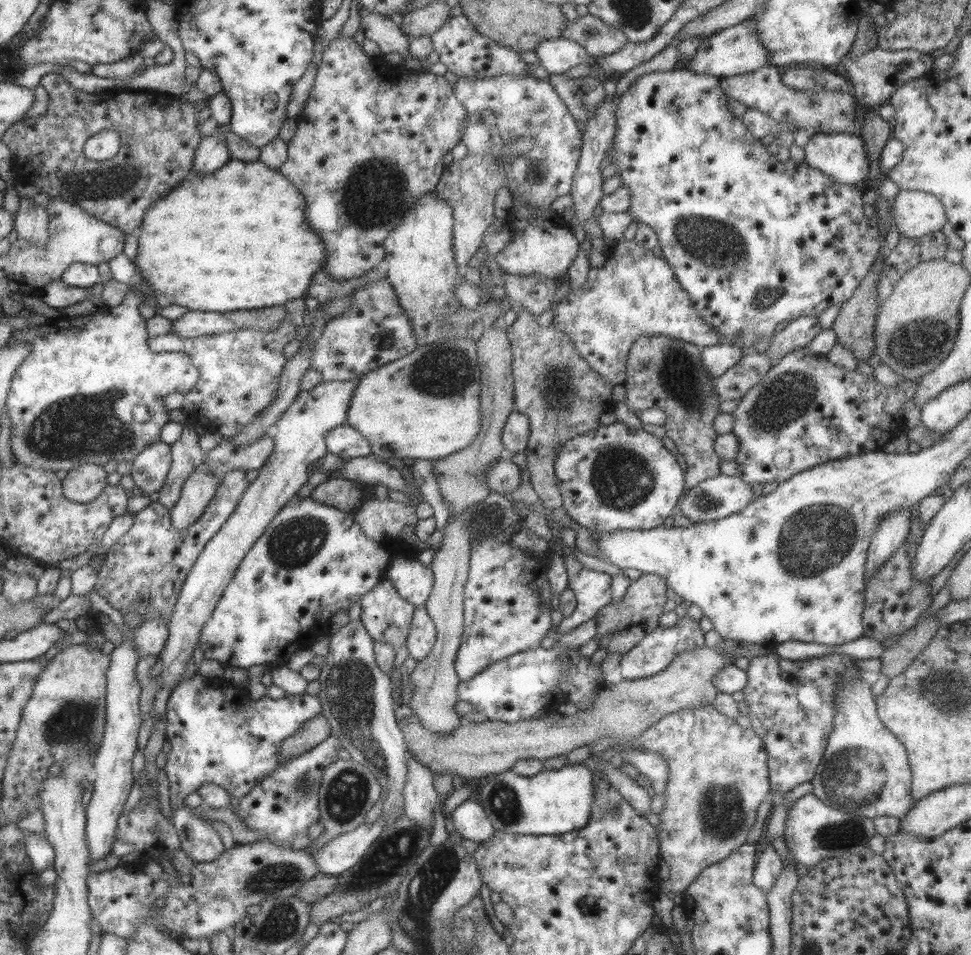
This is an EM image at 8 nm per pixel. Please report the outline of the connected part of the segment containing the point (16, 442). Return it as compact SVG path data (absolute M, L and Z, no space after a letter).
M131 289L127 291L121 304L114 307L103 305L95 312L85 315L64 316L46 320L42 325L35 327L22 327L11 333L8 344L14 342L24 342L28 344L28 353L21 364L15 369L10 380L10 387L6 396L5 410L9 418L10 435L9 448L14 458L14 462L30 466L31 468L40 468L41 470L73 470L83 464L98 464L104 466L109 461L129 462L133 460L146 446L157 440L161 427L169 421L168 412L165 410L163 399L169 393L189 392L193 385L198 381L197 367L192 363L190 356L182 352L172 354L160 354L149 350L146 340L145 319L139 315L137 306L145 298L143 291Z

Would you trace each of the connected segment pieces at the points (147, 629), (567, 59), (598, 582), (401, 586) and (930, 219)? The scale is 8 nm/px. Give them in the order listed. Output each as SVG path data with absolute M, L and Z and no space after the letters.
M153 619L143 622L131 632L130 642L138 658L161 654L168 636L167 623L163 619Z
M562 37L543 40L534 48L539 65L549 75L564 75L577 64L587 64L587 66L595 64L595 57L587 55L579 44Z
M563 555L563 567L567 573L567 588L573 591L576 606L569 616L559 622L556 627L557 636L576 630L579 624L592 620L605 603L612 602L609 591L611 575L589 570L573 556Z
M395 556L387 566L385 578L391 581L398 595L414 607L423 606L432 589L430 568L409 557Z
M899 189L890 206L900 236L919 238L946 223L941 202L927 192Z

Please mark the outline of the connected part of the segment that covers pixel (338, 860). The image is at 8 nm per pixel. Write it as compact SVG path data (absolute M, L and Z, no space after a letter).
M379 816L373 823L361 823L353 830L338 834L331 840L326 842L315 854L312 855L313 862L316 866L316 872L321 874L338 875L351 868L364 854L365 851L372 845L372 842L381 834L385 828L384 818Z

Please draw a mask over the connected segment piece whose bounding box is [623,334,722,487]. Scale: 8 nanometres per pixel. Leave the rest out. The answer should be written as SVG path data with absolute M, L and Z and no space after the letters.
M643 334L630 346L625 368L626 377L623 382L625 406L633 412L657 407L665 413L666 421L661 432L664 432L677 448L676 454L685 467L685 486L699 484L699 482L719 473L718 466L722 459L712 449L714 438L717 435L711 427L711 422L719 414L717 407L721 400L713 392L713 383L717 376L710 376L702 367L700 347L682 340L670 339L668 336L647 336Z

